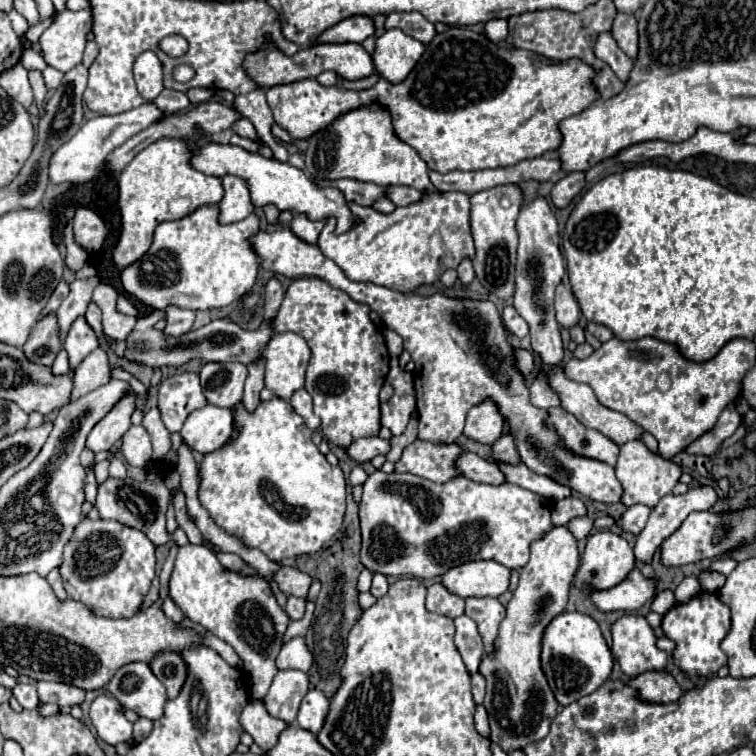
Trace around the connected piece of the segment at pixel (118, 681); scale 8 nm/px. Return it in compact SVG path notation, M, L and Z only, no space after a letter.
M132 662L122 666L106 688L122 708L134 710L142 718L158 720L164 712L166 688L150 672L148 664Z

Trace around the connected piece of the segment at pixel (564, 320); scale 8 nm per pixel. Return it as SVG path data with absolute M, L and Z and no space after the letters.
M564 284L556 288L556 318L564 328L570 328L578 322L580 306L572 294L572 290Z

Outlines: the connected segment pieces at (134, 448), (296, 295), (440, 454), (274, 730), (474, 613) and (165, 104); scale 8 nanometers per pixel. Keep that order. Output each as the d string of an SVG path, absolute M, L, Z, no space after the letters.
M132 426L122 436L122 454L130 466L144 466L152 456L150 436L142 426Z
M300 278L294 280L280 306L278 318L274 322L276 332L296 332L310 346L310 360L306 368L306 390L314 400L314 414L322 420L320 432L328 442L338 448L348 448L354 440L364 436L378 436L380 430L380 402L378 392L388 374L388 350L382 332L370 320L370 306L354 302L346 292L332 288L320 278Z
M416 440L404 448L402 458L396 462L396 472L410 472L414 476L432 480L432 482L448 482L456 476L456 456L464 450L456 444L436 446L432 442Z
M252 700L244 708L244 712L240 716L240 722L242 722L242 728L254 738L254 742L264 752L268 752L278 742L280 734L290 726L288 722L270 716L266 706L260 700Z
M466 598L466 616L478 624L478 632L484 640L484 654L490 654L498 636L498 624L506 616L506 608L496 598Z
M162 90L162 94L154 100L154 104L166 112L166 114L176 114L180 110L186 110L190 106L190 100L184 92L176 92L176 90Z

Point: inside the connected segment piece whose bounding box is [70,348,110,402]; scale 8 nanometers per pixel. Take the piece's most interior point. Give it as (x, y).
(93, 372)

